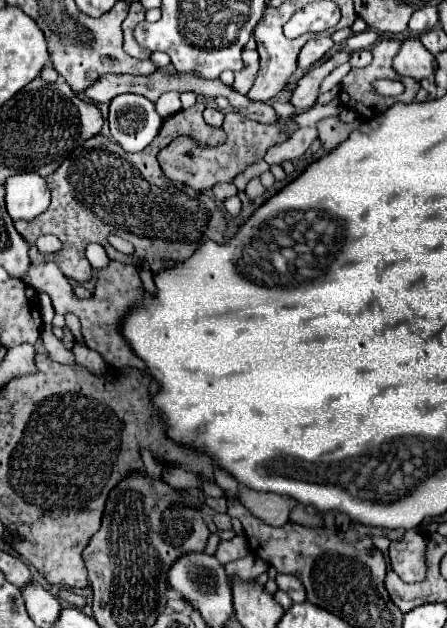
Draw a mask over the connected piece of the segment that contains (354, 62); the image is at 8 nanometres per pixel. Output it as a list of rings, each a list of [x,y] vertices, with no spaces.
[[[362,49],[351,53],[349,63],[352,68],[362,68],[369,65],[372,62],[372,59],[373,57],[370,50]]]

